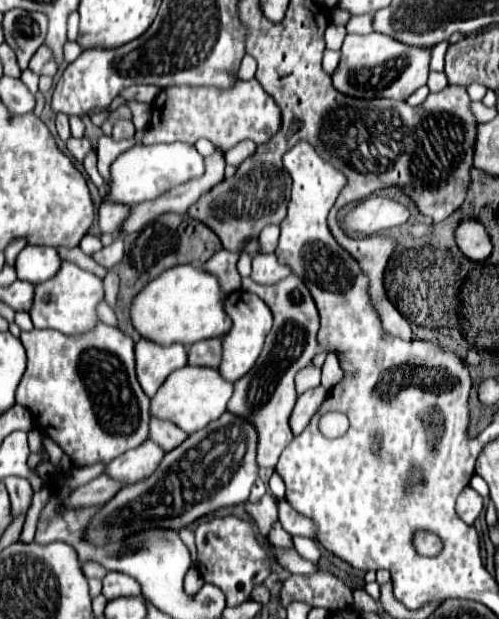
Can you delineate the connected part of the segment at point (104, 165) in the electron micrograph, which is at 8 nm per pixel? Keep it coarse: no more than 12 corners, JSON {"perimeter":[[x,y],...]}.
{"perimeter":[[100,136],[98,172],[108,182],[110,164],[120,152],[134,144],[132,140],[116,142],[108,136]]}

